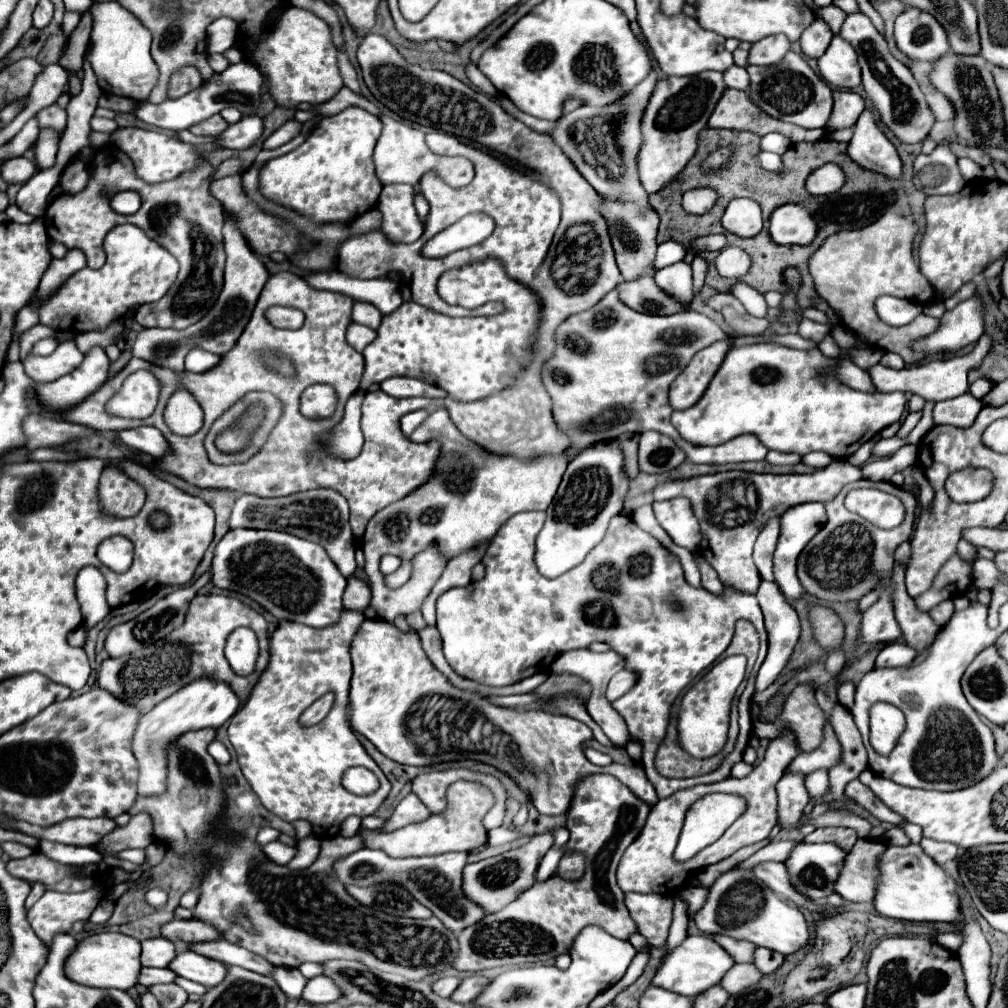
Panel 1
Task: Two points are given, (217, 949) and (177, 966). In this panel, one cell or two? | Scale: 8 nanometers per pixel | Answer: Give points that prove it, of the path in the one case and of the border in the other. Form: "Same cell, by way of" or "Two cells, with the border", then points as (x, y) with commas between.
Two cells, with the border (183, 948), (187, 949), (187, 951), (197, 952), (202, 956), (212, 958), (212, 960), (224, 962), (229, 967)

